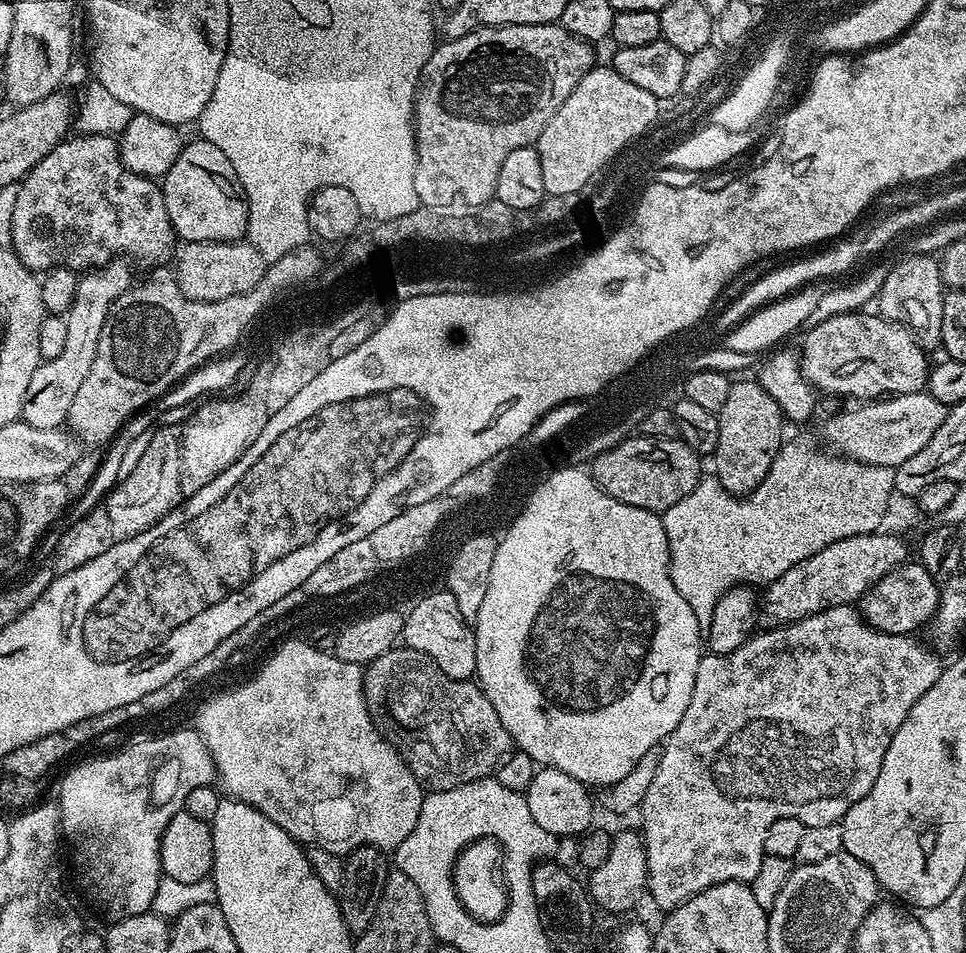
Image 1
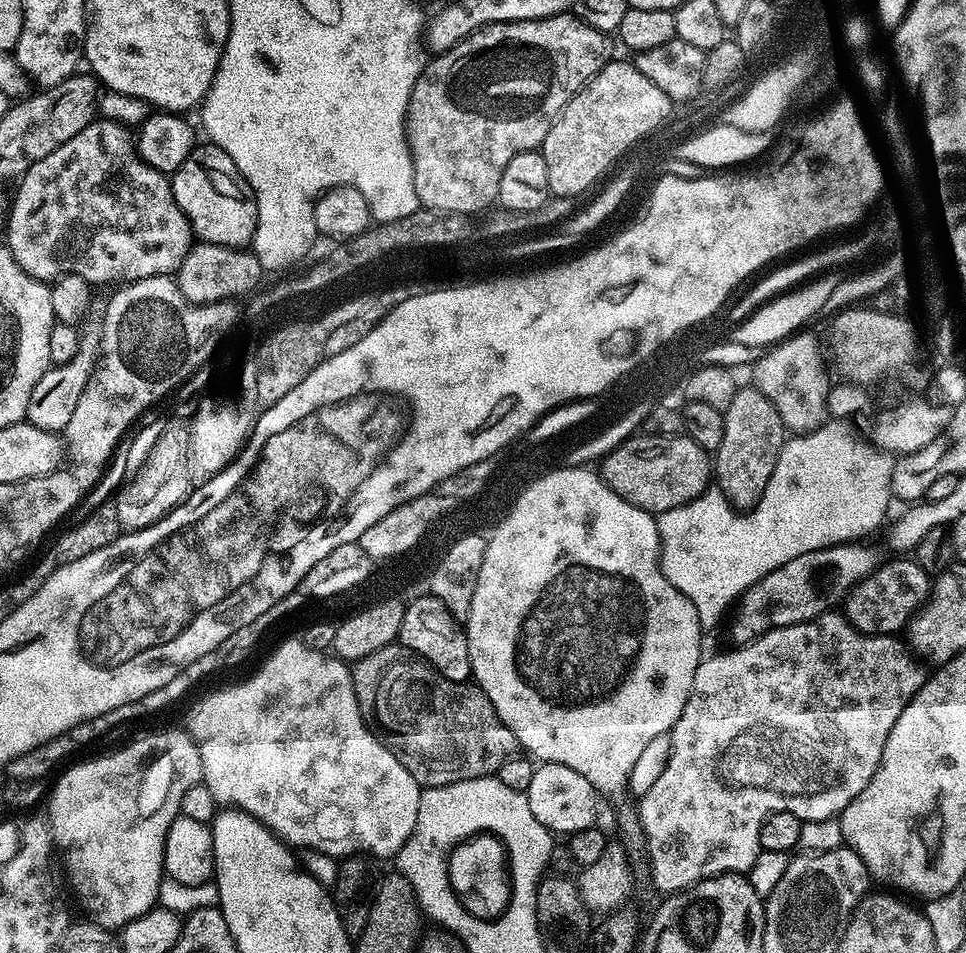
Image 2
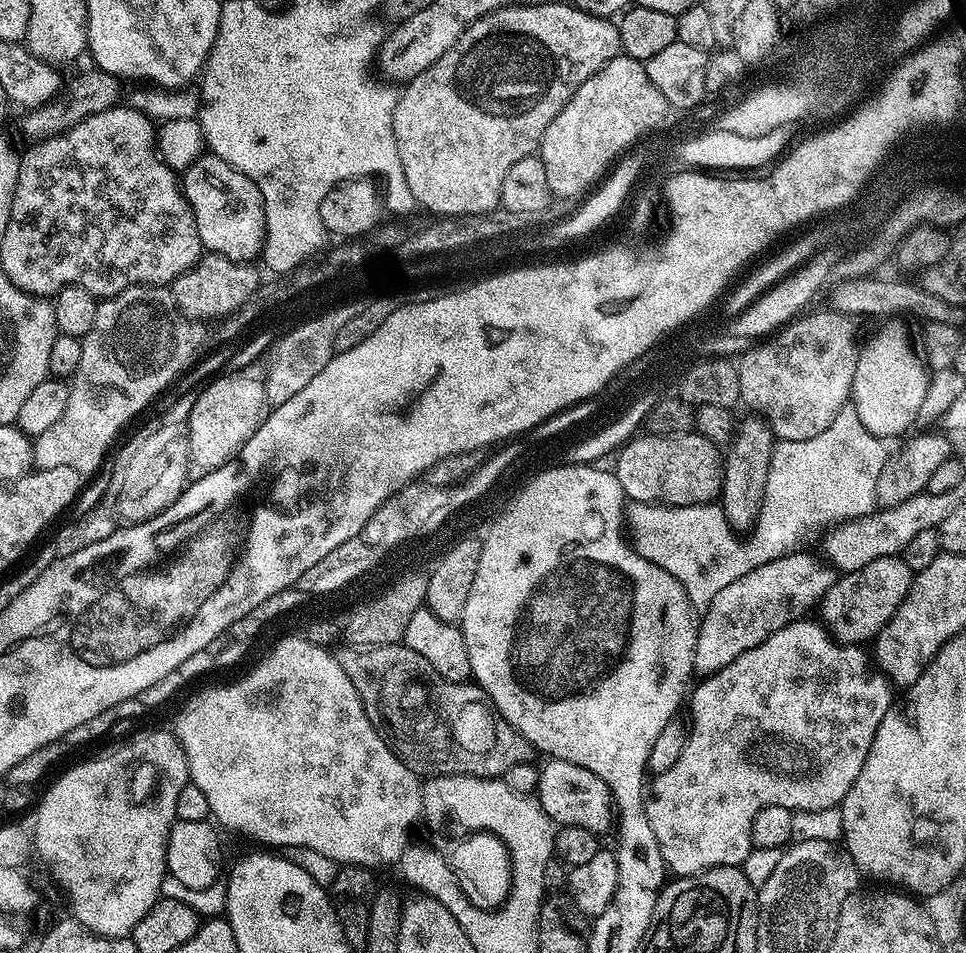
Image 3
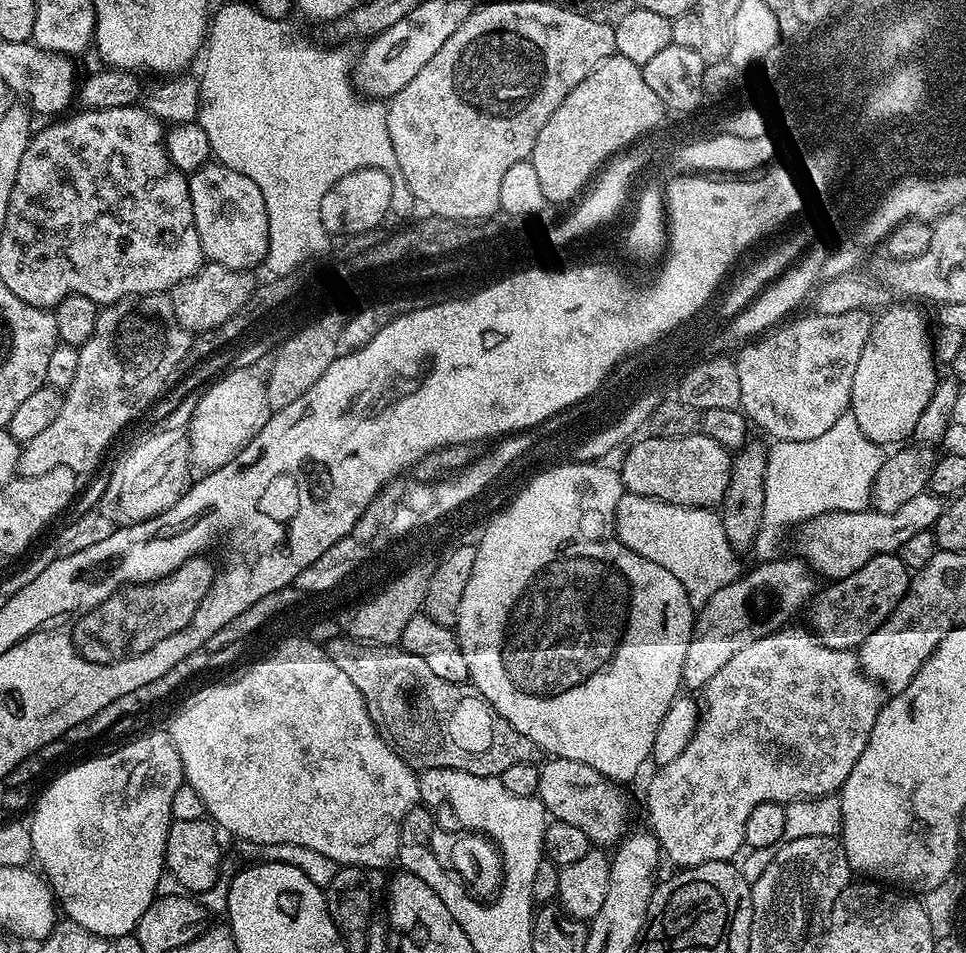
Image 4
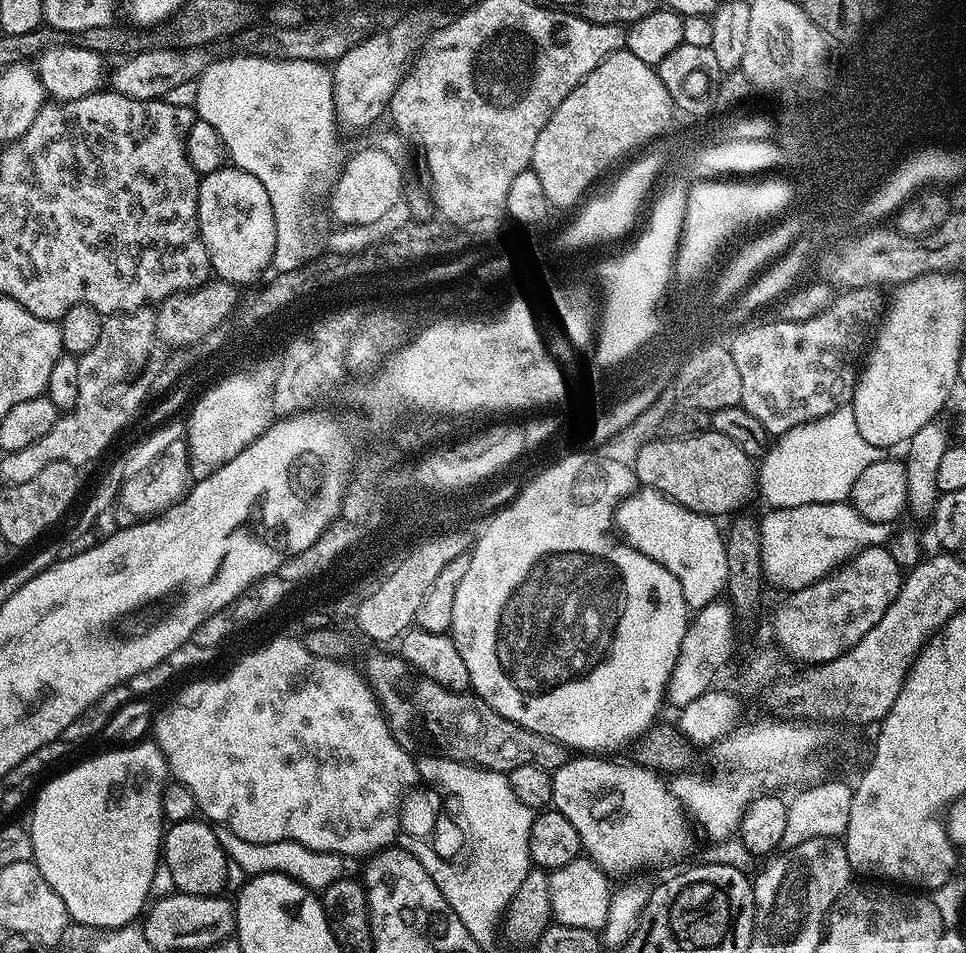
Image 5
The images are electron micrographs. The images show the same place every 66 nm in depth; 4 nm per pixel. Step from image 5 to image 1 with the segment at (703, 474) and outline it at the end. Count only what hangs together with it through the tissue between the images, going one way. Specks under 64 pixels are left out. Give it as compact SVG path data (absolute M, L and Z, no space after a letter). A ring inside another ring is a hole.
M629 435L593 459L590 475L603 492L610 494L610 498L638 506L647 512L662 514L670 510L674 502L682 502L682 498L686 498L686 494L698 486L702 478L702 457L679 438L636 435Z

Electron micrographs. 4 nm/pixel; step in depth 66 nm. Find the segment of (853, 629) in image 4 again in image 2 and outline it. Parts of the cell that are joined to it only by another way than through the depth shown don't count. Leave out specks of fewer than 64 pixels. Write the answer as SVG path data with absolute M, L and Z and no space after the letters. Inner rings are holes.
M892 558L889 564L881 563L871 574L862 578L842 601L842 615L848 623L868 636L891 636L907 629L909 620L917 608L928 598L929 573L918 566L912 558Z

